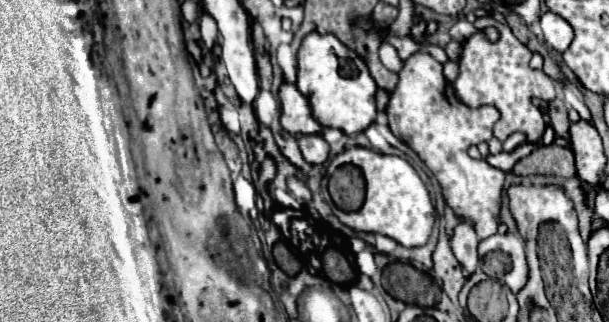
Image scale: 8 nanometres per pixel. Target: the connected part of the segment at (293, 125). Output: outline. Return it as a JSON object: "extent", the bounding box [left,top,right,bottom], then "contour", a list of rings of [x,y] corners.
{"extent":[280,84,322,134],"contour":[[[284,84],[280,88],[280,102],[282,102],[282,128],[290,134],[322,134],[322,126],[314,120],[310,102],[298,92],[296,86]]]}

